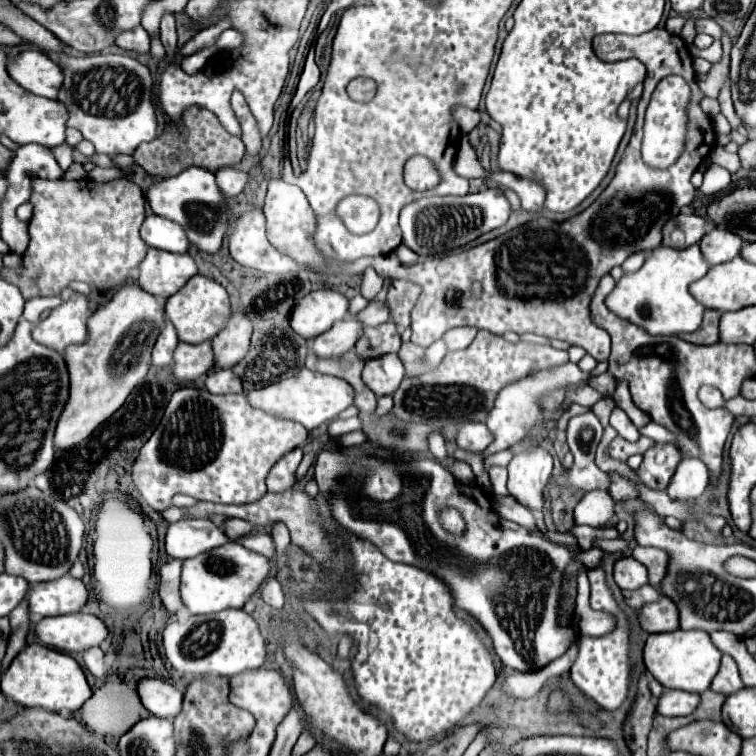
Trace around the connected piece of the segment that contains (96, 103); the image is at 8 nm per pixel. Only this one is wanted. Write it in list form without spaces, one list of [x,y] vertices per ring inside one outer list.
[[[127,53],[91,55],[91,57],[59,57],[59,65],[65,73],[65,83],[59,91],[59,99],[69,111],[67,127],[75,127],[91,141],[97,153],[131,155],[139,143],[153,141],[157,137],[157,119],[151,93],[151,73],[137,59]]]

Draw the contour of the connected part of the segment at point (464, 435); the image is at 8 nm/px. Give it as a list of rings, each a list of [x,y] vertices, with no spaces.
[[[471,421],[471,423],[459,425],[457,435],[455,435],[455,441],[457,441],[457,445],[459,445],[461,449],[465,449],[465,451],[481,453],[481,451],[485,451],[487,445],[493,441],[493,435],[491,435],[491,431],[485,427],[485,423]]]

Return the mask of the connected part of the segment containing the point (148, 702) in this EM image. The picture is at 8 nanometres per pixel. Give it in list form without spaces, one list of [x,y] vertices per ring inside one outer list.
[[[141,679],[137,685],[141,703],[155,717],[175,719],[181,713],[183,693],[163,679]]]

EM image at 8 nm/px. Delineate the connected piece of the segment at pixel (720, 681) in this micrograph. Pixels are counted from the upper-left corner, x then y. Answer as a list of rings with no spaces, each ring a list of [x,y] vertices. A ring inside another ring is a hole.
[[[723,655],[721,669],[711,683],[711,689],[721,695],[733,695],[739,689],[743,689],[743,681],[741,681],[739,669],[737,669],[737,663],[729,655]]]

